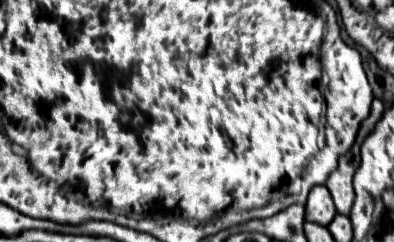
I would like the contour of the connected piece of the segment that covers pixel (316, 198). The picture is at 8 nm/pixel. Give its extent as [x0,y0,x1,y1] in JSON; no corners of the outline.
[305,186,337,226]

